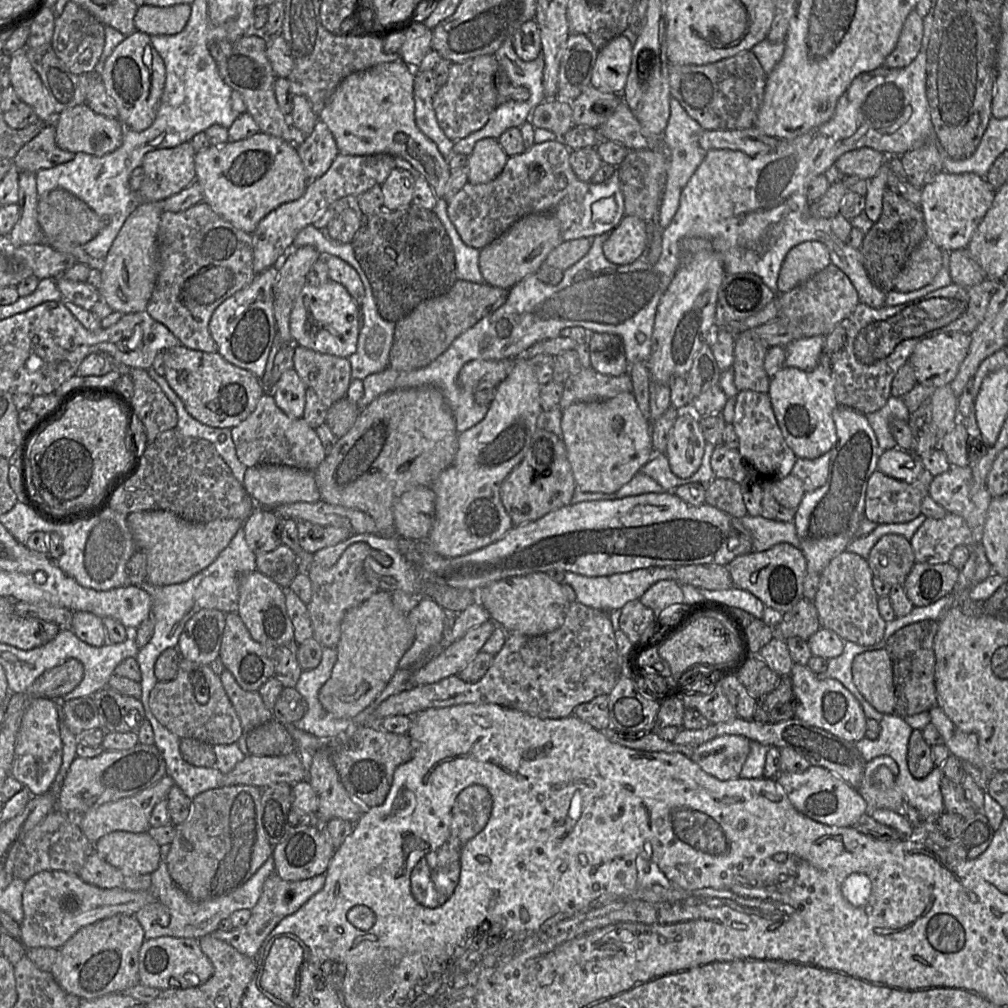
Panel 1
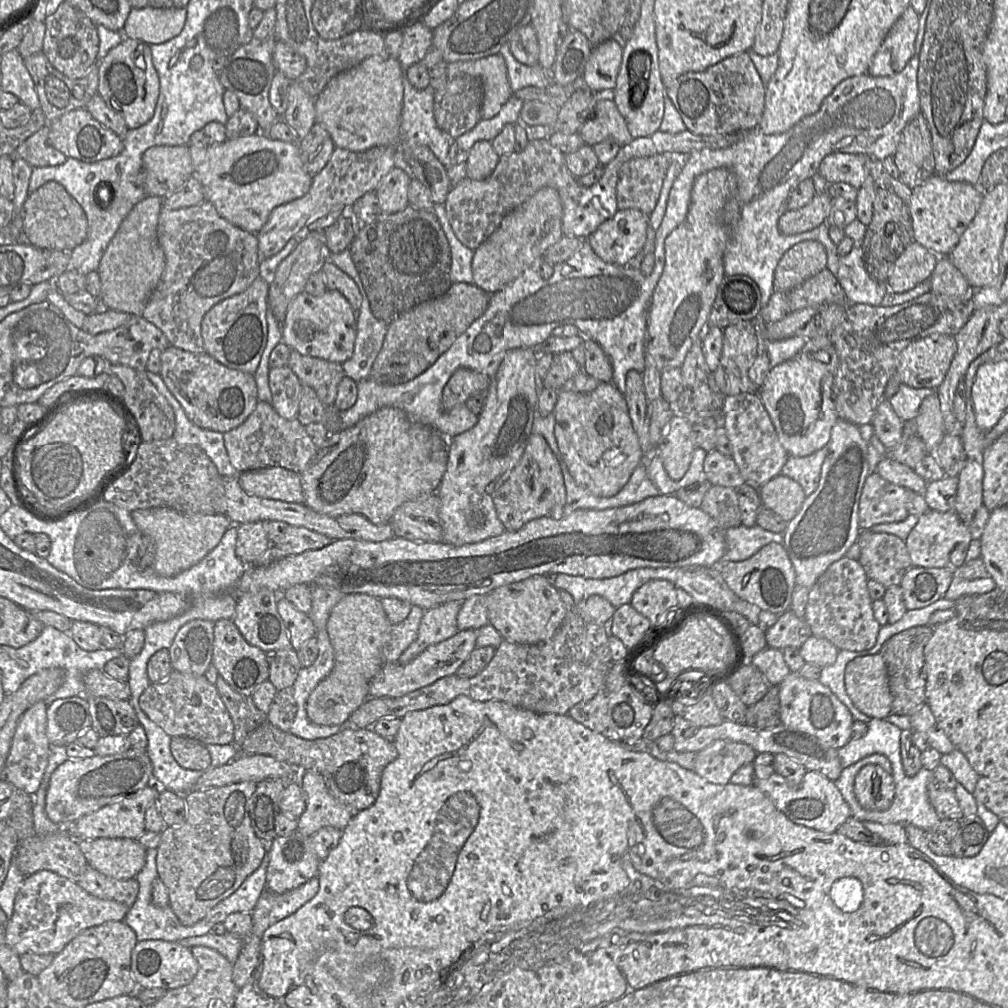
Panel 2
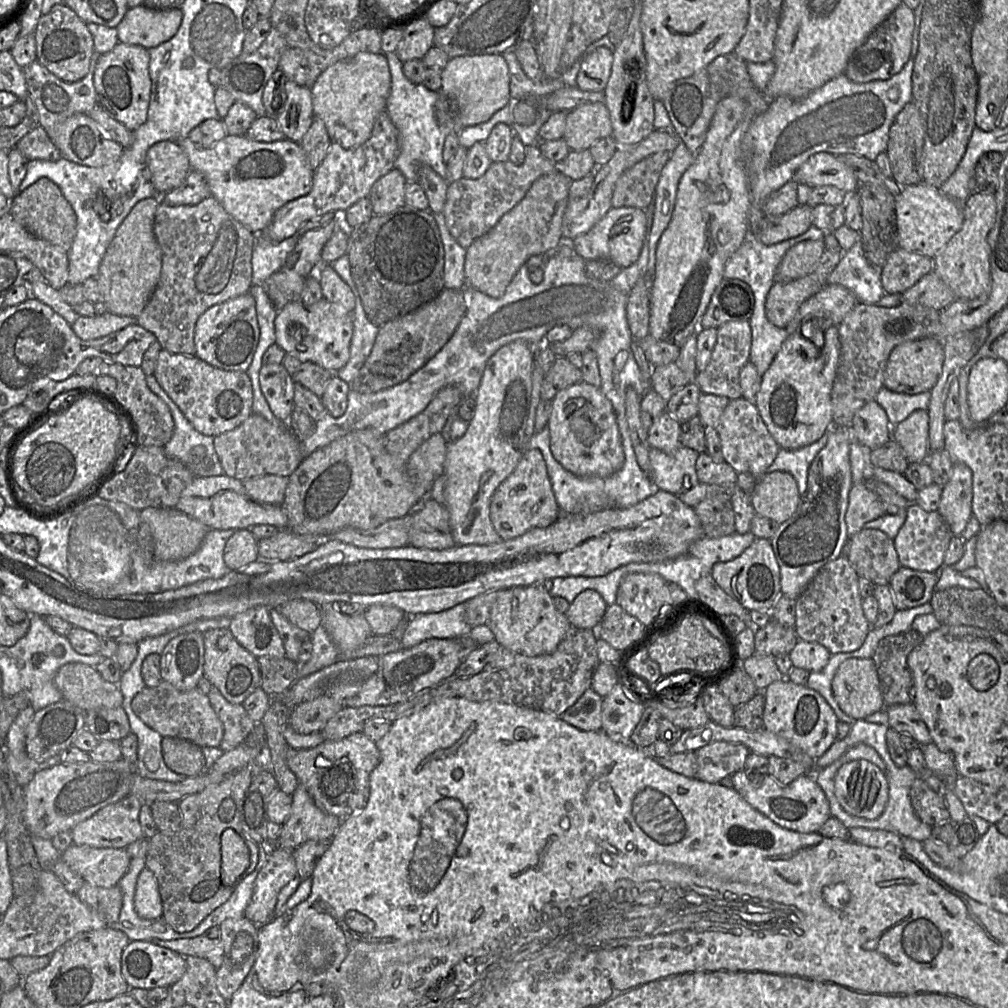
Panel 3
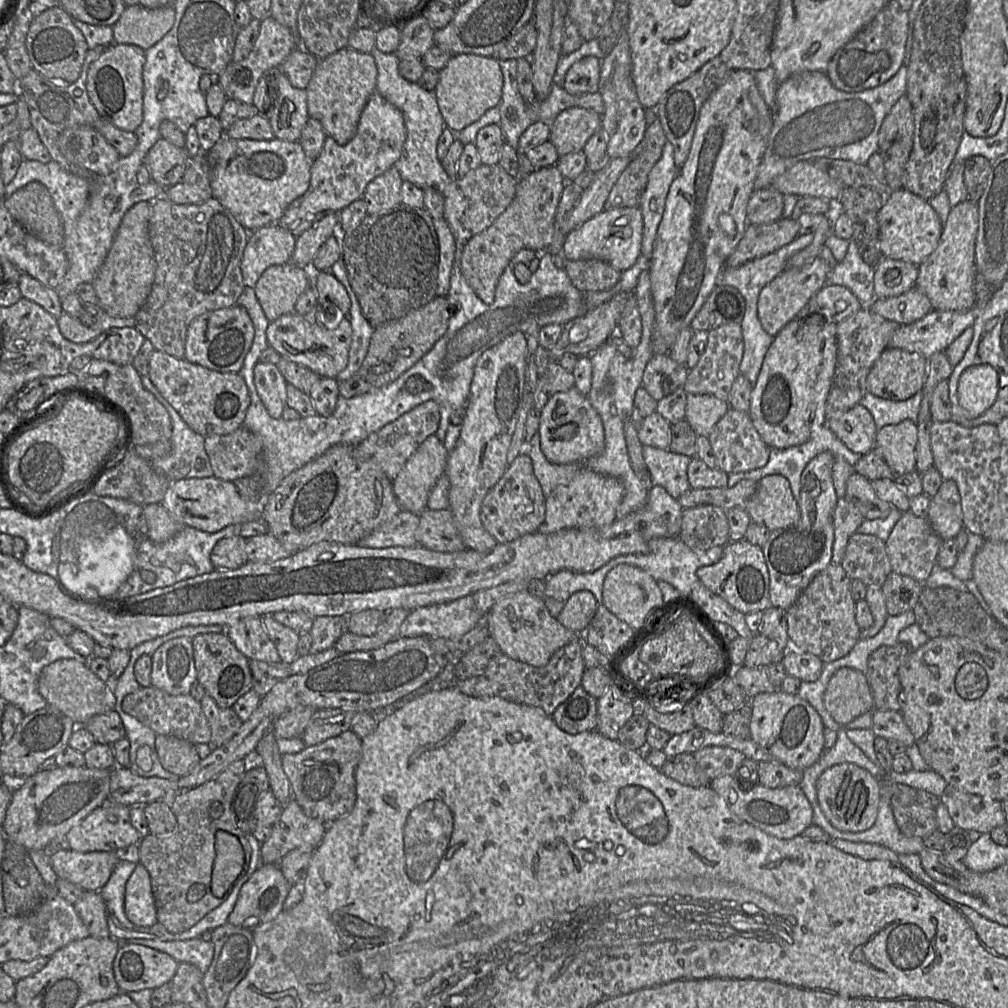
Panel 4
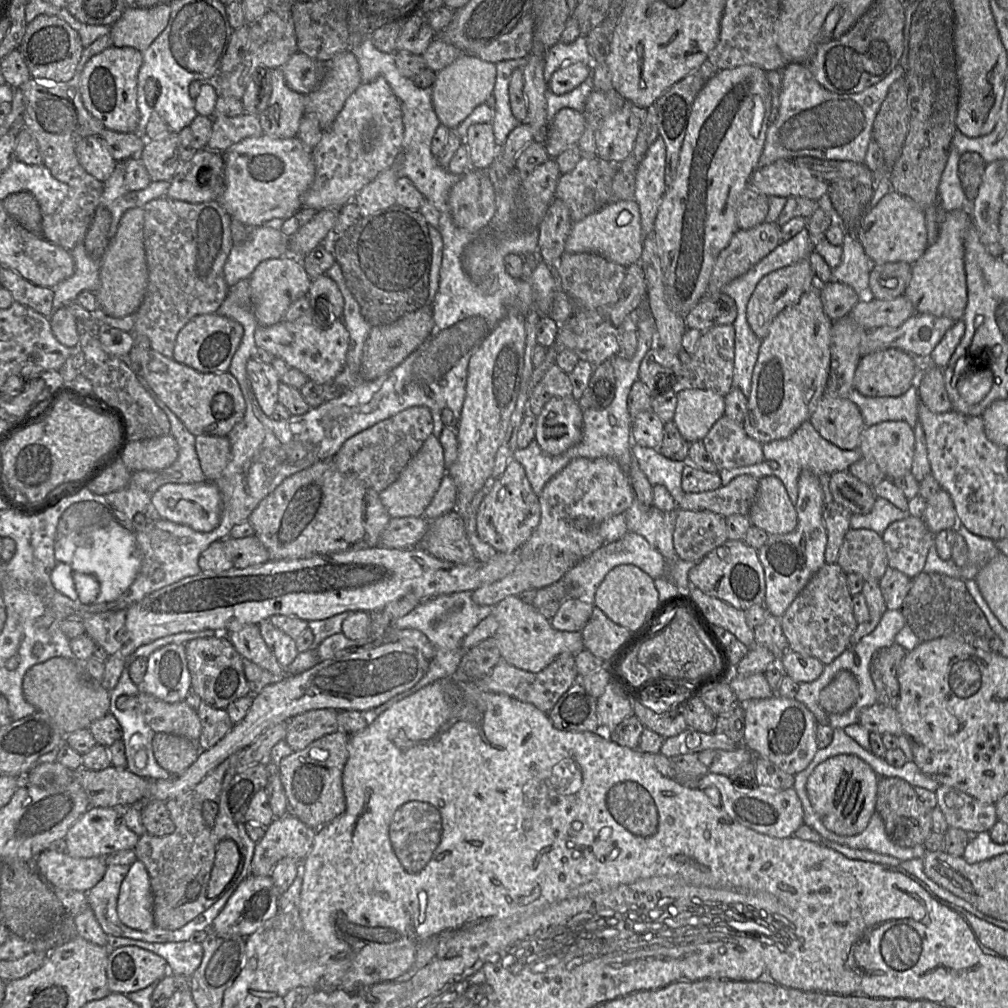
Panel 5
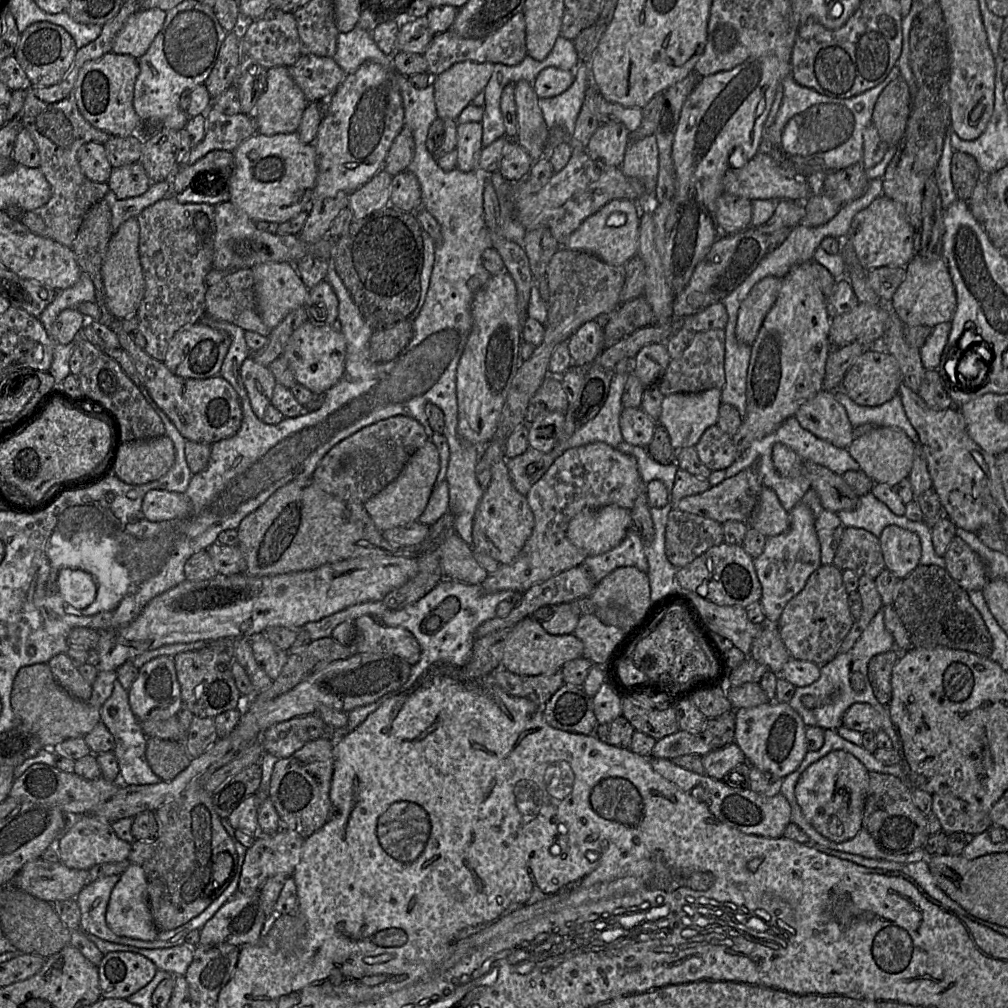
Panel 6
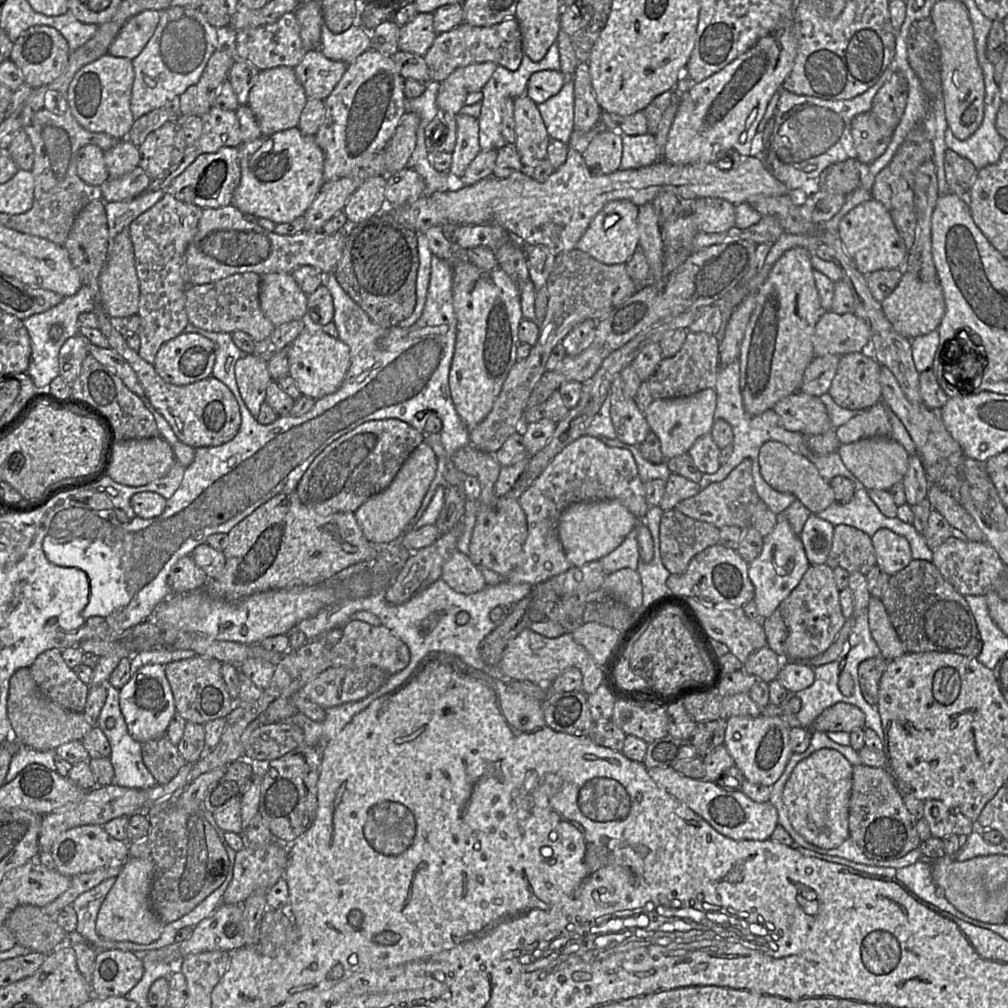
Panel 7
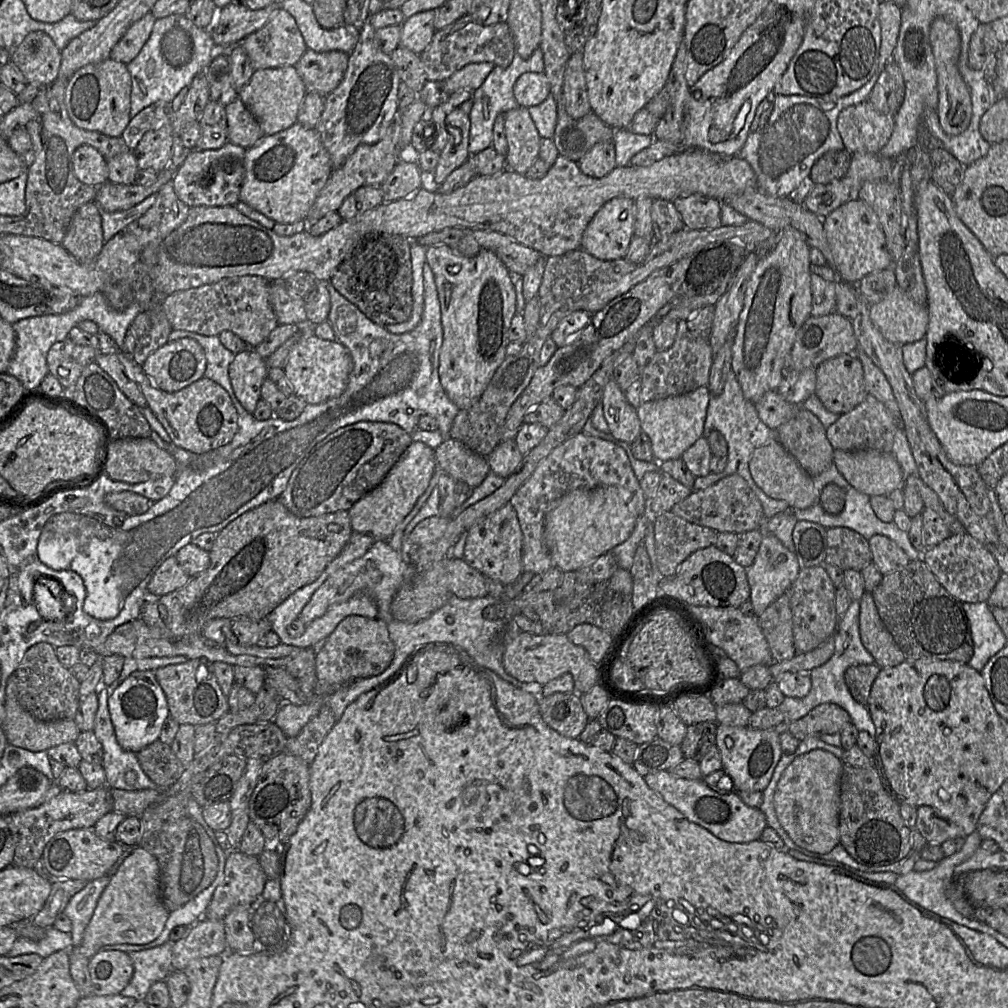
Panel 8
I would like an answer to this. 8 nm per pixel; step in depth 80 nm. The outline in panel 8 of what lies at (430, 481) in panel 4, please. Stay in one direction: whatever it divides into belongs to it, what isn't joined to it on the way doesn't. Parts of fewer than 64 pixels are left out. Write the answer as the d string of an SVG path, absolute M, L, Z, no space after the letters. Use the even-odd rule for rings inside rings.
M413 441L382 482L348 510L353 531L368 534L375 540L388 541L426 491L436 469L435 451L423 442Z

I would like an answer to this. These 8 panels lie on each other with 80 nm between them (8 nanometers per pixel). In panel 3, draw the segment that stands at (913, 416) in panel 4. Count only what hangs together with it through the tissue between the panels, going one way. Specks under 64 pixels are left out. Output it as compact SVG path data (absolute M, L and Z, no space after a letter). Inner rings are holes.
M882 388L877 393L874 401L884 409L889 423L895 426L914 411L919 409L927 410L930 401L930 392L908 395Z

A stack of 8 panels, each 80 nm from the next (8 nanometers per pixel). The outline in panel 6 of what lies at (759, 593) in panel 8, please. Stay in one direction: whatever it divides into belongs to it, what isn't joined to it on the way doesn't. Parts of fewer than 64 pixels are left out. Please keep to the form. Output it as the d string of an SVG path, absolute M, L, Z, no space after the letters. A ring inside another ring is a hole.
M799 501L788 511L790 526L782 534L767 537L762 553L754 558L754 568L761 584L759 603L767 623L777 624L788 601L798 594L809 576L820 566L820 543L815 530L812 510Z

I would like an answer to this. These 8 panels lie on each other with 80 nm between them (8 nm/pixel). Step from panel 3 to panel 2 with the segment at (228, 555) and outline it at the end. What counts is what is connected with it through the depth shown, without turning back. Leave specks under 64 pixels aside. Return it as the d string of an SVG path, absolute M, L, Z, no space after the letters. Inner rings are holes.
M264 521L235 525L238 525L235 553L243 563L254 564L255 560L271 546L264 529Z

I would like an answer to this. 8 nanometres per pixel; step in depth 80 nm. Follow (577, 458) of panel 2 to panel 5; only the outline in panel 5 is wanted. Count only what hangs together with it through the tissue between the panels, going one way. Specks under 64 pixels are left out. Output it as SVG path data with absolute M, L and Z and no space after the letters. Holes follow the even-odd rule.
M553 397L536 416L534 440L551 456L563 454L582 438L583 411L572 397Z

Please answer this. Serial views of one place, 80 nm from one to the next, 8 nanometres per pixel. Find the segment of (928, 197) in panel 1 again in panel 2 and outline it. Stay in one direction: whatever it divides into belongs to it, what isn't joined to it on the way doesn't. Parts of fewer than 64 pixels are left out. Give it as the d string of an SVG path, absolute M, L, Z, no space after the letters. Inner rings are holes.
M934 175L922 185L913 188L907 205L912 219L914 242L938 256L948 256L974 219L982 203L983 194L981 188L970 183L948 181L940 175Z

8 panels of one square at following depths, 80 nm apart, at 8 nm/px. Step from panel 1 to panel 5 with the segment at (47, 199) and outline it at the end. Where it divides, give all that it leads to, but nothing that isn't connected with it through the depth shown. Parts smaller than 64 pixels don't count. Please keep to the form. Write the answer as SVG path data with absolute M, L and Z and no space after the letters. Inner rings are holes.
M20 191L3 200L5 211L29 232L42 236L43 214L36 198L28 191Z

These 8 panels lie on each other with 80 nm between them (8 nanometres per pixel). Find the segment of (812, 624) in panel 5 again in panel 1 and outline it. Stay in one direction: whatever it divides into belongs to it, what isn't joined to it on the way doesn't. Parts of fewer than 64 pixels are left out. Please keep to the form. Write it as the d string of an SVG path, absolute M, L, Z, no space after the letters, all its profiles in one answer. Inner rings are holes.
M847 550L834 557L823 570L817 592L813 599L820 628L835 632L845 642L853 642L861 646L874 645L883 638L887 622L878 611L878 595L873 588L873 574L867 560Z

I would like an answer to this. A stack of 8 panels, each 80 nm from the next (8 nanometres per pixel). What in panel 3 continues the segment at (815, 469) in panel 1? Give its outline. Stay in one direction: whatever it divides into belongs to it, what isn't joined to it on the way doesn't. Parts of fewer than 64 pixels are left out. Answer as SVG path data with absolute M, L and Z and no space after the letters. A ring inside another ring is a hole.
M832 426L829 427L829 430L817 441L814 443L799 448L799 449L793 449L793 450L785 450L780 449L777 453L776 458L774 459L773 463L769 466L766 473L774 472L774 471L781 471L791 474L798 486L798 490L800 495L802 496L806 489L807 489L807 479L808 479L808 470L809 467L816 457L816 455L826 446L828 443L828 432L832 429Z

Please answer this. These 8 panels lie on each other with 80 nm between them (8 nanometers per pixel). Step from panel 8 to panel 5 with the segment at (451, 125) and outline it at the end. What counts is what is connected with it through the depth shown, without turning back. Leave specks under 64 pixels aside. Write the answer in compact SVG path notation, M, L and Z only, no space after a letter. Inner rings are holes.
M473 124L467 130L465 143L469 149L472 168L484 170L491 167L499 157L491 124Z

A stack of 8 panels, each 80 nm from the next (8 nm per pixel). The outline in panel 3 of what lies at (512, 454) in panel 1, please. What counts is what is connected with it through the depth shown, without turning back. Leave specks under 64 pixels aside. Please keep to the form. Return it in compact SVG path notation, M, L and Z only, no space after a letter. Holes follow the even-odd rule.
M517 340L502 346L488 360L476 391L474 416L463 436L450 441L444 464L446 485L444 506L450 515L450 527L456 545L491 545L502 541L490 519L490 501L499 484L509 476L521 460L526 445L534 434L535 410L531 399L535 352L529 343Z

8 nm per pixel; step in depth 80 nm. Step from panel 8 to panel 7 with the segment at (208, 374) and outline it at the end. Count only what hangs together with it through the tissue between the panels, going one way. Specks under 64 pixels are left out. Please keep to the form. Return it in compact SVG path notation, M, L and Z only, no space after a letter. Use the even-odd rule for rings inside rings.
M188 325L185 328L187 333L197 333L215 344L215 362L211 376L223 382L238 399L242 399L234 373L236 361L244 354L232 341L230 333L216 333Z

